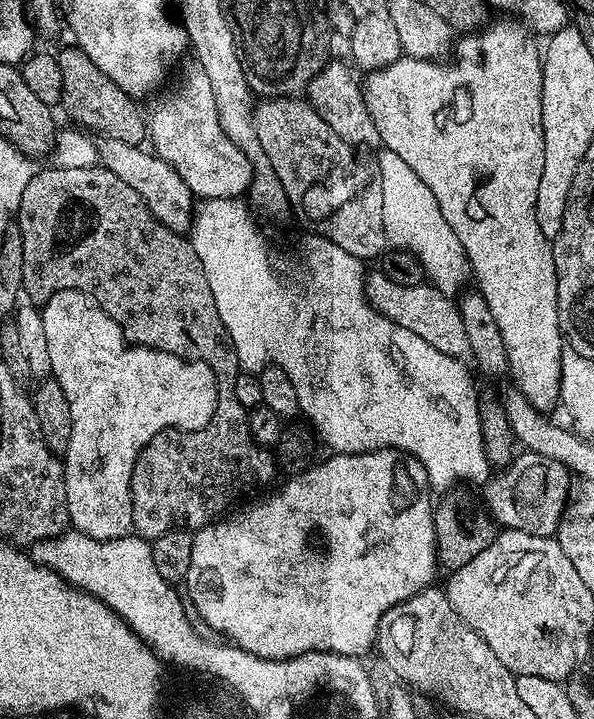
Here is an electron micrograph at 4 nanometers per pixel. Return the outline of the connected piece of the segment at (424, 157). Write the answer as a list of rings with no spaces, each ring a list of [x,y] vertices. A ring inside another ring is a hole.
[[[496,18],[489,28],[481,27],[479,30],[469,31],[467,34],[455,41],[454,52],[456,48],[456,61],[453,64],[440,64],[444,62],[437,62],[435,59],[419,60],[413,56],[401,55],[399,60],[395,60],[393,64],[387,64],[384,68],[374,68],[367,73],[368,77],[363,77],[362,91],[364,94],[364,101],[366,102],[366,110],[370,110],[370,118],[374,118],[374,126],[378,126],[378,134],[380,135],[380,144],[383,145],[387,151],[398,154],[398,158],[402,158],[402,162],[406,162],[406,166],[410,166],[410,170],[414,170],[414,174],[418,174],[418,178],[422,178],[422,182],[426,182],[426,186],[430,186],[430,194],[434,194],[434,198],[438,198],[438,206],[442,210],[442,218],[446,218],[446,222],[450,222],[450,230],[454,230],[454,234],[458,234],[458,242],[462,242],[462,250],[468,259],[468,266],[471,275],[476,276],[475,287],[482,294],[482,298],[486,298],[486,302],[490,306],[490,314],[494,314],[494,322],[498,325],[498,331],[502,334],[502,342],[506,342],[506,358],[508,359],[508,366],[506,369],[507,375],[512,375],[511,383],[514,387],[525,396],[526,399],[541,413],[551,413],[551,408],[558,404],[560,400],[560,379],[562,378],[562,354],[566,347],[564,335],[560,333],[560,323],[558,322],[558,274],[554,266],[554,254],[552,253],[552,240],[546,234],[542,234],[542,226],[538,226],[538,214],[534,210],[534,202],[538,198],[538,182],[542,179],[542,166],[546,163],[546,142],[544,141],[544,131],[542,130],[542,70],[544,65],[542,63],[542,52],[532,39],[533,33],[529,31],[525,25],[517,22],[512,18]]]

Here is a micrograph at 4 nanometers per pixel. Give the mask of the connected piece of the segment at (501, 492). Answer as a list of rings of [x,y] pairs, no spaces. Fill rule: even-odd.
[[[522,450],[513,457],[511,463],[497,472],[500,473],[489,477],[483,485],[484,502],[491,519],[505,529],[522,530],[523,533],[539,537],[555,537],[573,491],[574,476],[567,465]]]

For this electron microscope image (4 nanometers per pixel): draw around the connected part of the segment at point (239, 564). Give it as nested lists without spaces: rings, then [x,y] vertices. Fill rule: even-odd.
[[[393,447],[374,448],[362,452],[337,452],[329,457],[329,460],[324,460],[321,464],[313,463],[303,472],[288,478],[281,492],[272,492],[269,496],[262,497],[257,504],[250,505],[245,512],[236,512],[229,520],[220,518],[215,523],[195,529],[192,538],[190,570],[183,578],[183,583],[188,584],[187,599],[190,604],[192,599],[197,614],[214,631],[221,632],[221,637],[227,638],[242,650],[249,651],[250,654],[260,656],[262,659],[286,660],[291,656],[300,656],[307,652],[327,652],[359,657],[360,652],[373,647],[382,614],[390,606],[429,587],[435,581],[432,579],[435,578],[436,572],[438,573],[434,500],[424,493],[425,481],[419,475],[412,476],[411,470],[408,469],[409,461]],[[312,524],[320,531],[320,536],[324,539],[324,556],[315,556],[311,546],[308,545],[308,531],[311,530]]]

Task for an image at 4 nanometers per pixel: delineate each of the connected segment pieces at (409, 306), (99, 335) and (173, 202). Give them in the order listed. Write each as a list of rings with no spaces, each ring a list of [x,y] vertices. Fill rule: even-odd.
[[[373,270],[364,277],[364,297],[374,310],[390,318],[390,322],[418,334],[418,338],[430,342],[431,347],[443,348],[447,356],[463,362],[471,357],[470,338],[466,338],[466,326],[462,326],[462,314],[457,301],[447,293],[439,292],[431,283],[402,286],[386,278],[384,272]]]
[[[77,288],[62,290],[54,293],[40,308],[42,314],[42,326],[46,329],[46,350],[50,350],[51,375],[62,386],[62,391],[66,393],[66,402],[70,402],[70,446],[62,453],[62,463],[64,466],[64,481],[66,482],[66,506],[68,507],[68,518],[71,527],[75,531],[86,534],[94,539],[116,539],[119,536],[126,536],[132,532],[132,492],[130,490],[130,478],[132,468],[136,465],[136,460],[140,456],[141,450],[145,448],[162,428],[177,428],[182,431],[196,431],[200,427],[206,426],[210,418],[214,417],[216,404],[216,393],[218,385],[216,376],[210,366],[201,360],[189,360],[183,356],[175,356],[173,352],[163,352],[157,348],[142,348],[133,346],[125,341],[122,330],[102,310],[96,305],[92,297],[85,292],[79,292]]]
[[[107,137],[103,143],[98,148],[99,163],[108,168],[110,174],[118,174],[118,178],[122,178],[126,186],[132,187],[144,199],[146,206],[150,206],[156,219],[171,232],[187,233],[192,226],[194,195],[186,182],[182,182],[178,170],[174,170],[174,166],[167,164],[162,157],[139,144],[127,144],[112,137]]]

